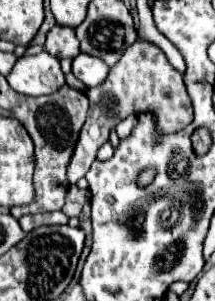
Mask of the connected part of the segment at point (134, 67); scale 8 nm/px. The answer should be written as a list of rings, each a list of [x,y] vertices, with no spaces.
[[[141,38],[127,48],[121,60],[109,70],[103,84],[87,90],[87,98],[89,98],[89,116],[81,128],[75,154],[67,168],[69,184],[77,184],[77,180],[87,174],[91,162],[97,156],[97,150],[109,140],[111,130],[119,124],[121,118],[127,118],[129,114],[155,116],[159,138],[163,134],[175,134],[183,130],[193,120],[191,98],[183,84],[183,76],[169,64],[165,52],[159,46],[145,42]]]

